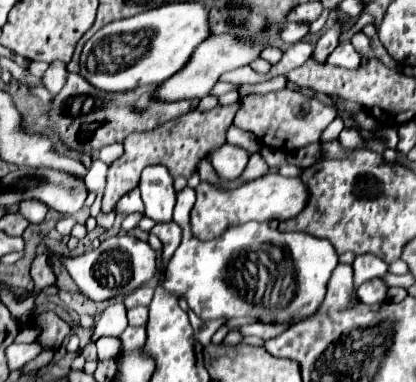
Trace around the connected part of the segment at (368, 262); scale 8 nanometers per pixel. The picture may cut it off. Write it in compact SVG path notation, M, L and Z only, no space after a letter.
M364 254L364 256L356 256L356 260L352 262L354 270L354 291L351 298L351 305L357 304L358 298L356 290L360 284L364 284L366 280L384 276L388 272L388 264L382 262L380 258L372 256L372 254Z

